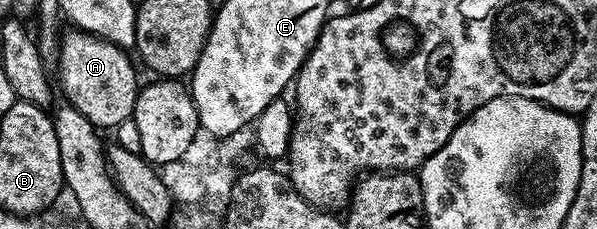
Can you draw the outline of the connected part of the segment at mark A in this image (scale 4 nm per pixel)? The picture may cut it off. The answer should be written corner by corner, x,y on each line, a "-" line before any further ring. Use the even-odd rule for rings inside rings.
67,29
62,32
57,76
59,76
61,87
66,95
64,98
96,128
108,127
108,129
114,129
119,126
121,121
134,116
139,81
135,77
135,67
131,64
131,59
127,55
130,54
124,48
96,35
89,35
86,31

